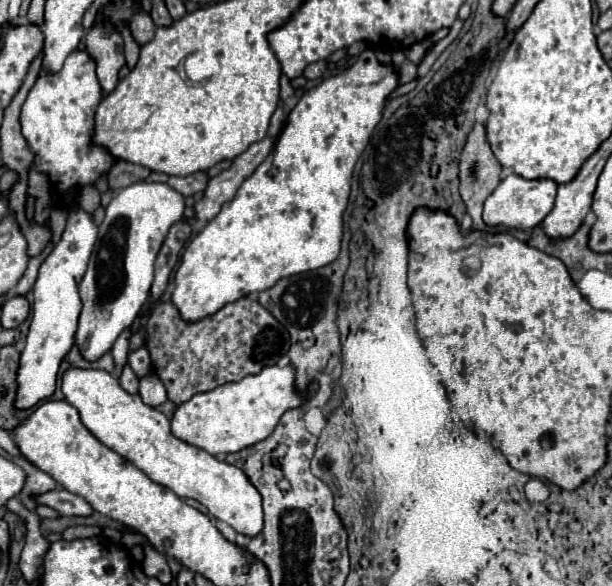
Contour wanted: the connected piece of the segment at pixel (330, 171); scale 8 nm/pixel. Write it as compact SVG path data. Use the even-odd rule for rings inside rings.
M373 50L357 56L357 62L337 76L307 90L287 116L287 124L265 162L241 184L235 198L223 204L221 212L189 242L181 266L175 272L173 304L185 320L201 320L235 302L249 292L269 290L277 280L321 268L339 256L343 236L343 212L349 200L351 174L357 158L369 144L371 132L381 120L389 94L399 86L399 72L393 64L381 64Z

